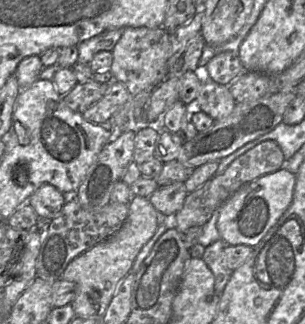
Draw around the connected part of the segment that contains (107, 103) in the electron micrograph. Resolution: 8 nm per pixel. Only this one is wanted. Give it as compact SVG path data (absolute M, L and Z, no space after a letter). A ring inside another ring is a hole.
M113 80L108 85L104 96L89 107L82 116L94 124L108 124L110 118L117 113L131 98L128 89L119 81Z

